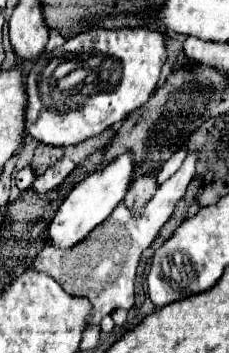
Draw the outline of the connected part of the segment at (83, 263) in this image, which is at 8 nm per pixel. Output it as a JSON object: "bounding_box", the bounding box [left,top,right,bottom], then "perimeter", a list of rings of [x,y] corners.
{"bounding_box":[34,151,198,325],"perimeter":[[[190,151],[182,167],[156,189],[156,193],[140,209],[140,213],[126,207],[126,203],[118,203],[110,219],[106,219],[106,223],[100,223],[94,231],[90,231],[86,239],[82,239],[74,247],[58,249],[50,241],[46,241],[44,249],[36,255],[34,261],[38,271],[54,277],[66,293],[86,297],[92,303],[92,325],[100,325],[100,319],[104,315],[110,315],[118,307],[130,309],[134,305],[134,279],[140,255],[144,249],[150,247],[162,225],[172,217],[176,205],[182,201],[186,187],[196,173],[196,161],[198,151]]]}

